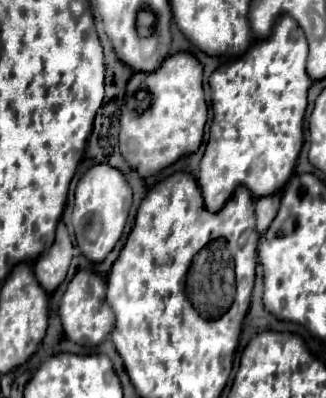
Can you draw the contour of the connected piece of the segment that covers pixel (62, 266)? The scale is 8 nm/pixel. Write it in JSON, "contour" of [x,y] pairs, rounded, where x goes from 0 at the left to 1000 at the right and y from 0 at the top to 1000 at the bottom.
{"contour":[[[184,555],[160,621],[141,626],[104,661],[104,691],[147,736],[160,736],[196,706],[215,671],[221,631],[227,631],[227,616],[221,616],[215,585],[202,565]]]}

